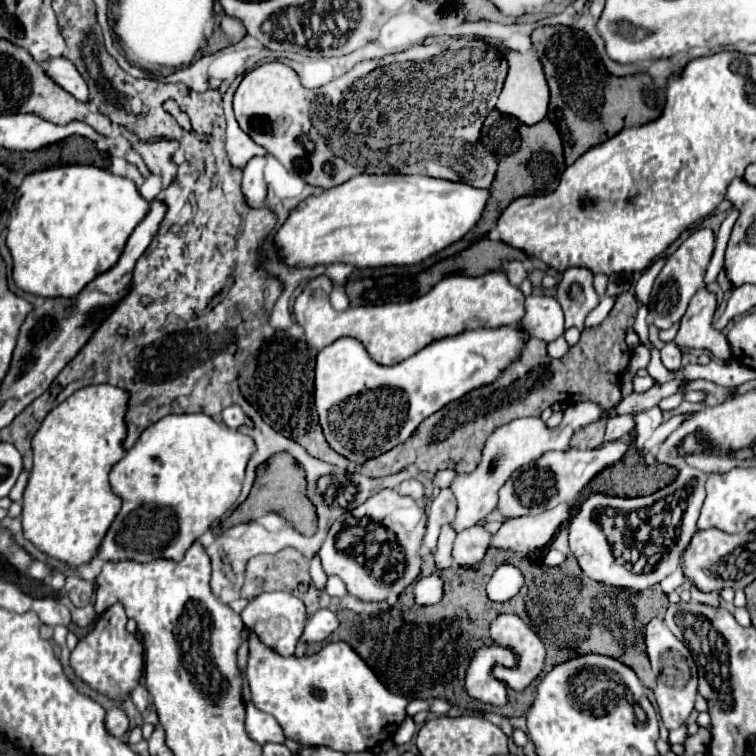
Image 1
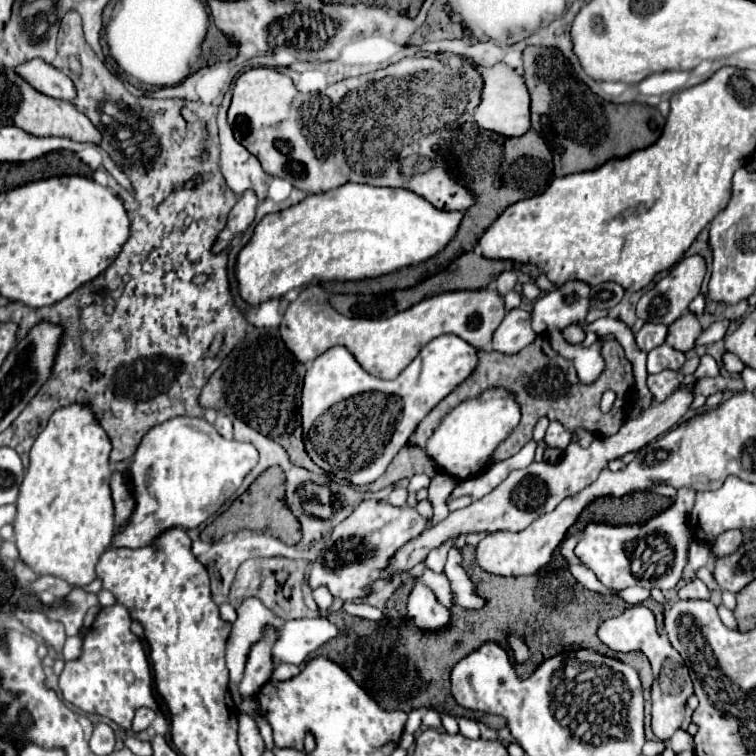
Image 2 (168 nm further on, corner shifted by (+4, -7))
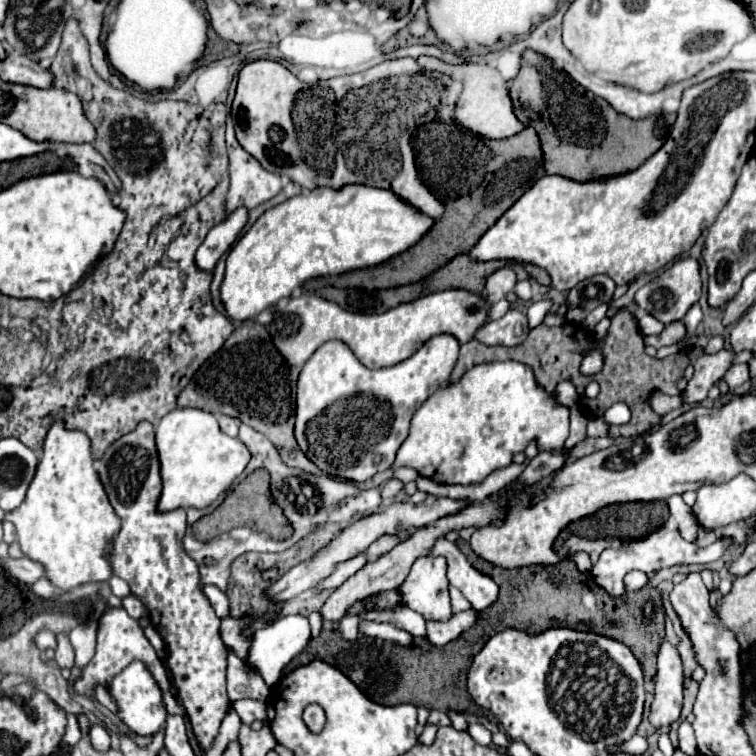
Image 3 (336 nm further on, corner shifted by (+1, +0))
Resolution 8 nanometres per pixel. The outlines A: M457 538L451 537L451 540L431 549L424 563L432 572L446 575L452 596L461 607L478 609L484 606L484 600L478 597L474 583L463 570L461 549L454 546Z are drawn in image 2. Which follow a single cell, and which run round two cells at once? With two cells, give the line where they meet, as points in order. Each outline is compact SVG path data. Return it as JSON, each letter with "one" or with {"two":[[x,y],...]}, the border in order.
{"A":{"two":[[454,546],[447,553],[443,565],[444,572]]}}

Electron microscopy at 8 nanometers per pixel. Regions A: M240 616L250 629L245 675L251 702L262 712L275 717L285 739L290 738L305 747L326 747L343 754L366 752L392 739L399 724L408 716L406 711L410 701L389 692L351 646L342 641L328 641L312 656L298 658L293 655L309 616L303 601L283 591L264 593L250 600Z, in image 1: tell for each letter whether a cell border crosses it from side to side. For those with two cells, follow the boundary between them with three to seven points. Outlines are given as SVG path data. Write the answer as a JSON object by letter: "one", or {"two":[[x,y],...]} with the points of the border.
{"A":{"two":[[250,631],[275,652],[284,656],[292,655]]}}

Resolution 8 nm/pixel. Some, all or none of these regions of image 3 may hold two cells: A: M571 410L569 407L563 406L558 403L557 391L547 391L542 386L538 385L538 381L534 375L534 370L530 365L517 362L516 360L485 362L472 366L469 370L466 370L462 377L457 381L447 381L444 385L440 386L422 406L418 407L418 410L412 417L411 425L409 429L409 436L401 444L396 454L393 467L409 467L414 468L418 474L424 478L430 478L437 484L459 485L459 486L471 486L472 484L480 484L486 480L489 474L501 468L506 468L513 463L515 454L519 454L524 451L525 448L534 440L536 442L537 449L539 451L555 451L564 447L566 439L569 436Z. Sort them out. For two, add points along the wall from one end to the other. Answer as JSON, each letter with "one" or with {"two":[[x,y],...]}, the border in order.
{"A":"one"}

